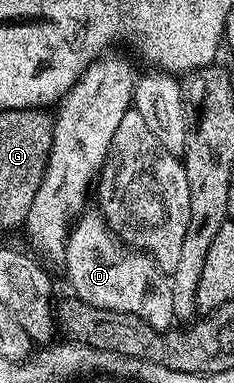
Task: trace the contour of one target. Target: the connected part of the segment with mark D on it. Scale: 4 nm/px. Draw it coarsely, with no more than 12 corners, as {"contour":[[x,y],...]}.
{"contour":[[98,210],[74,220],[61,261],[74,298],[176,326],[168,276]]}

